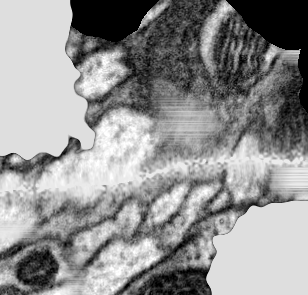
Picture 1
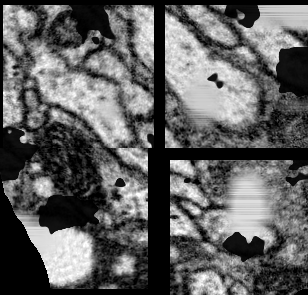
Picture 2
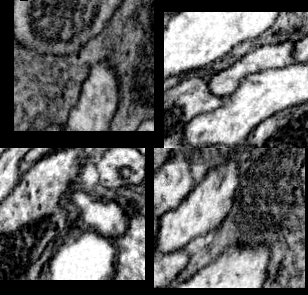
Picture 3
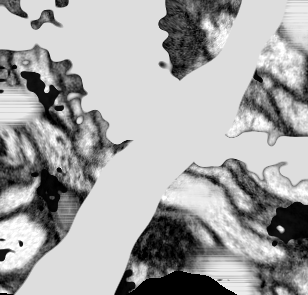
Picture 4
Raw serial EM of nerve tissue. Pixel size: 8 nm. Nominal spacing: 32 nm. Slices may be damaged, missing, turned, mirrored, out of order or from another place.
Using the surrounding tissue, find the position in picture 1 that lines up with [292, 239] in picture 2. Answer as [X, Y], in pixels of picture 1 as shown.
[259, 105]

